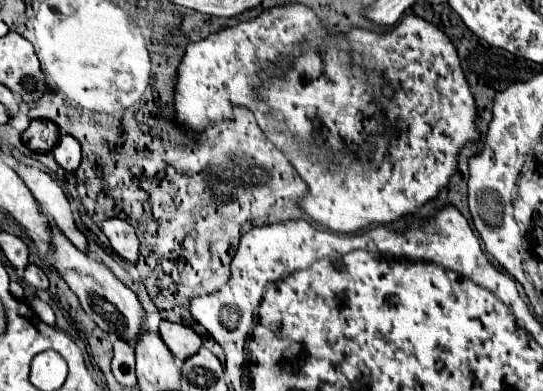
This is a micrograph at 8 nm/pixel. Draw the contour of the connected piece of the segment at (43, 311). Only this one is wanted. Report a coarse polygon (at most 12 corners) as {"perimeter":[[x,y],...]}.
{"perimeter":[[33,298],[29,306],[41,320],[55,326],[55,314],[47,302]]}

